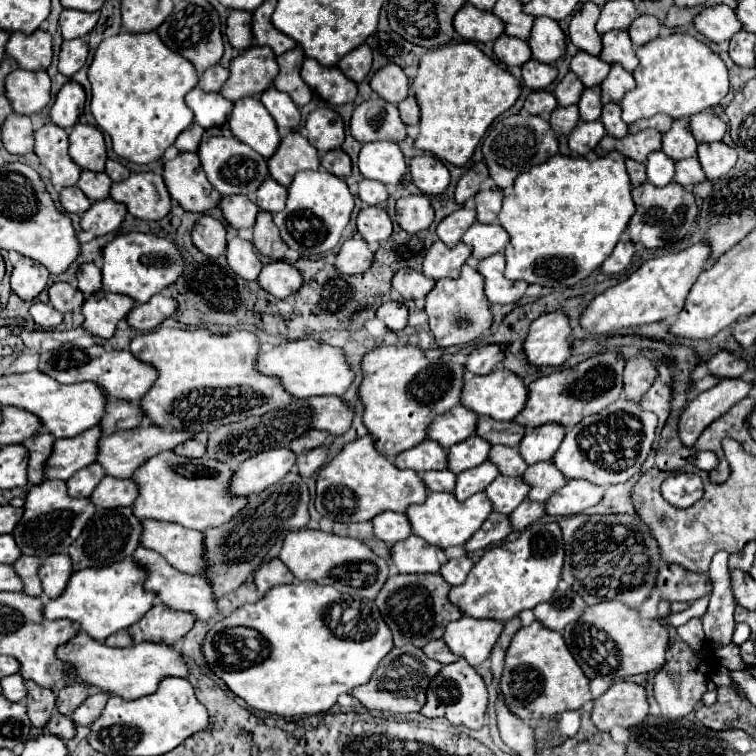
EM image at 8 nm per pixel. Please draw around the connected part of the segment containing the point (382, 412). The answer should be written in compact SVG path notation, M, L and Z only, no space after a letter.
M420 345L378 347L362 359L364 381L360 397L364 403L364 425L368 427L376 449L394 459L400 451L412 449L428 439L428 427L434 417L444 415L462 399L464 365L430 359Z

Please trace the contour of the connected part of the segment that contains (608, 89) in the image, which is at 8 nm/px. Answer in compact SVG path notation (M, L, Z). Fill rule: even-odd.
M614 63L608 77L602 81L602 103L620 103L622 97L636 87L634 77L630 71L626 71L622 65Z

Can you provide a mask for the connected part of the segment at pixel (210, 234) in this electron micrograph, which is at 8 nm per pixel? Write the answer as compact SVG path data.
M202 215L192 229L192 241L194 247L204 255L218 257L226 251L226 227L222 221Z

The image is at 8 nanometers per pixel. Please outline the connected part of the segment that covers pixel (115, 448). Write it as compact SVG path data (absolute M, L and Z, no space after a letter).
M152 423L150 425L140 425L140 427L130 429L130 431L118 431L114 435L102 437L100 453L98 453L96 461L104 467L106 475L126 479L126 477L132 477L134 471L138 467L142 467L150 457L154 457L154 455L158 455L162 451L172 451L176 445L180 445L184 441L190 441L190 439L196 439L196 433L190 433L190 431L166 431L162 427L154 427Z

